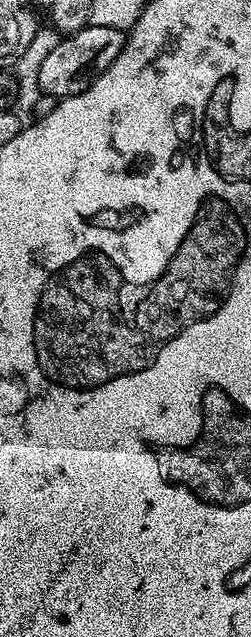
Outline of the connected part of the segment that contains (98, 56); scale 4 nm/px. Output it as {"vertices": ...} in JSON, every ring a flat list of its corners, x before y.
{"vertices":[[89,25,72,35,64,35,42,60,42,69,38,69,36,80,41,92,57,97,82,93,122,53,125,38,125,32,110,25]]}

